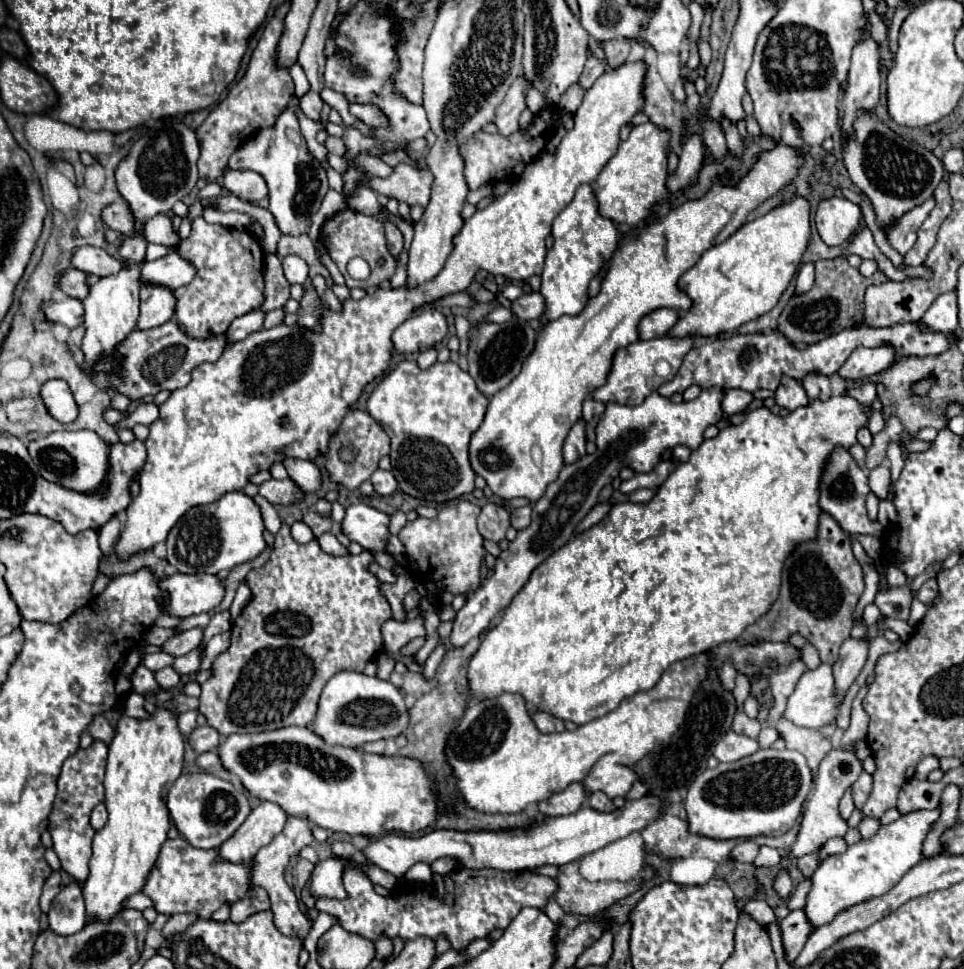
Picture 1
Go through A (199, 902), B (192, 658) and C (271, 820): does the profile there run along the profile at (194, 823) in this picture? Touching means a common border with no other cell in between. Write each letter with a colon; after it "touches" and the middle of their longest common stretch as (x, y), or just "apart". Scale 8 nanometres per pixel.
A: touches (195, 846)
B: apart
C: touches (237, 828)

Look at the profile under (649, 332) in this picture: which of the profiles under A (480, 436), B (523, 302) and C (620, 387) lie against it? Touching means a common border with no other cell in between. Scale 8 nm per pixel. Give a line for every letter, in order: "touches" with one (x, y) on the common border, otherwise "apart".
A: touches (650, 312)
B: apart
C: touches (651, 338)

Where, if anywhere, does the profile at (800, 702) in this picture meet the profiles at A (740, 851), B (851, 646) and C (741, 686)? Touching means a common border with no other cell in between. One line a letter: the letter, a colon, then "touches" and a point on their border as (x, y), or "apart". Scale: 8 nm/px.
A: apart
B: touches (834, 683)
C: apart

